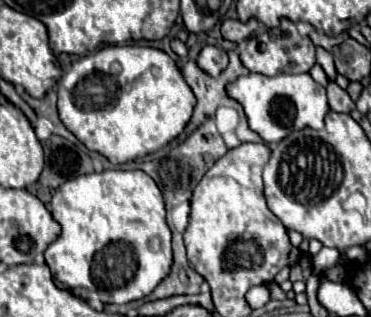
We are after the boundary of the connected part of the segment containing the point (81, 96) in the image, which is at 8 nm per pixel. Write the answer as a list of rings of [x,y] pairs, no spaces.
[[[108,45],[74,61],[70,71],[58,81],[58,111],[62,123],[78,141],[118,165],[154,153],[176,139],[194,111],[194,93],[186,89],[180,69],[164,51],[142,45]]]

